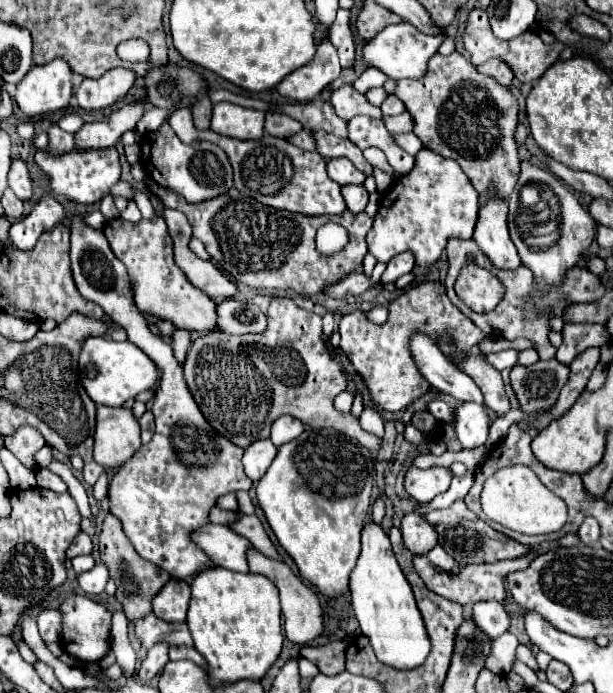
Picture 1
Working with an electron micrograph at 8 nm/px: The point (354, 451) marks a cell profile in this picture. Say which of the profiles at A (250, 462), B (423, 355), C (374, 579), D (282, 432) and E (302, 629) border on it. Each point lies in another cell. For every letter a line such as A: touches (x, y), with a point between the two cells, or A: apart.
A: touches (269, 465)
B: apart
C: touches (357, 557)
D: touches (293, 439)
E: touches (304, 580)

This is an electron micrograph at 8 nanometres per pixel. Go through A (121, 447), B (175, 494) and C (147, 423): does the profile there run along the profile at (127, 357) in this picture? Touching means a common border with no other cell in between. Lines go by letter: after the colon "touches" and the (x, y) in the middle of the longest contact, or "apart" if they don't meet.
A: touches (110, 406)
B: touches (150, 357)
C: apart

